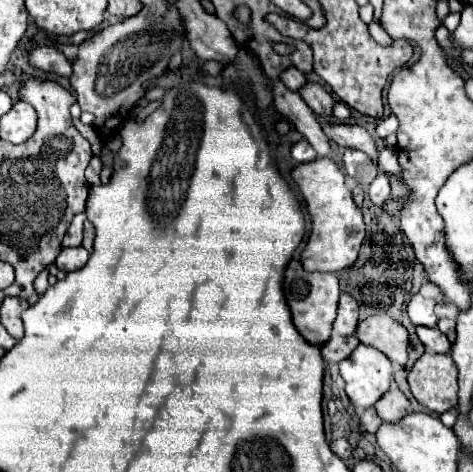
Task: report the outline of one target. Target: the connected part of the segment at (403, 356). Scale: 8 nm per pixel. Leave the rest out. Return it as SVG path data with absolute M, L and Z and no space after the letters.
M386 314L362 320L358 324L356 338L366 346L374 346L384 352L392 364L404 366L408 362L408 330Z

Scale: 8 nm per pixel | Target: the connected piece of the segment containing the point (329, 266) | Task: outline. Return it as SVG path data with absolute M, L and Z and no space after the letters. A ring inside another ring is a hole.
M318 158L296 166L290 172L292 180L298 184L308 214L312 218L312 236L306 242L302 252L302 264L308 272L334 272L348 268L356 262L360 244L364 240L364 222L362 212L354 204L352 194L346 186L344 172L328 158Z

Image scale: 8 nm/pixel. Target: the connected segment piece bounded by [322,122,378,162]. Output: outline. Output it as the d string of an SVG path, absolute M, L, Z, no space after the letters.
M326 122L326 124L322 124L322 130L338 146L362 150L374 162L378 160L378 150L376 150L376 146L372 142L372 136L364 128L354 126L354 124L330 124L330 122Z

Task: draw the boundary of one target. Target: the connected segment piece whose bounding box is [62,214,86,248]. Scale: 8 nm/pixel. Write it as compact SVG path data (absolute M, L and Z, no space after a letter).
M76 214L64 240L62 240L62 246L68 248L68 246L80 246L82 244L82 224L86 220L86 214Z

